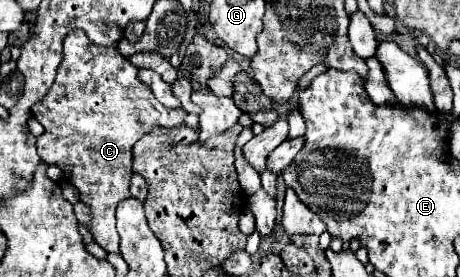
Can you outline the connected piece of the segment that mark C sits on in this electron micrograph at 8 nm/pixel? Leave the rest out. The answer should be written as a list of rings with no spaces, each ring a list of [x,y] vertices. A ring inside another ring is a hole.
[[[75,29],[67,35],[63,43],[63,61],[57,69],[55,83],[47,95],[33,105],[33,117],[45,127],[45,133],[37,139],[37,153],[45,163],[57,165],[63,171],[65,181],[69,181],[77,191],[81,203],[91,209],[89,231],[95,243],[107,253],[119,253],[119,235],[115,229],[115,207],[119,201],[131,197],[131,157],[133,145],[155,127],[179,127],[185,121],[185,109],[169,109],[161,105],[139,79],[135,79],[137,67],[127,63],[127,59],[113,47],[93,45],[83,31]]]

